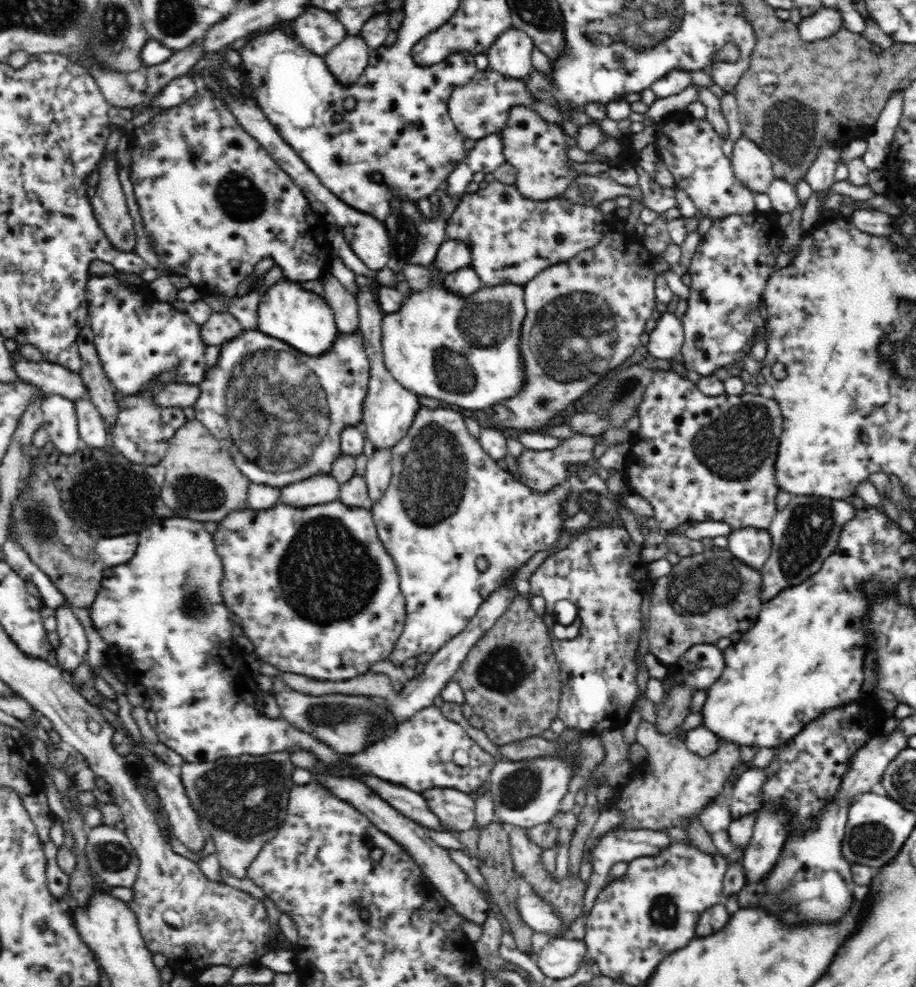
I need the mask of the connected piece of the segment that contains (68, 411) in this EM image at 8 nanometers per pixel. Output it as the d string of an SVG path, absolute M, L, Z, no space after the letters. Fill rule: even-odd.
M45 395L41 400L43 427L49 434L49 440L62 454L74 454L81 444L78 432L75 402L59 395Z

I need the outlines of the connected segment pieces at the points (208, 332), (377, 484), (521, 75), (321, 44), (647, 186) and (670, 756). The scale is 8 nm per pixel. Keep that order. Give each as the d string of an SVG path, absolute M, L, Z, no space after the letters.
M224 310L222 312L213 312L210 318L200 326L200 331L202 342L207 347L220 347L242 334L243 327L235 316Z
M375 449L368 460L365 480L372 505L384 494L391 481L391 454L391 449Z
M512 27L492 43L488 49L488 69L504 77L523 79L532 72L533 40L523 31Z
M310 6L294 19L291 29L314 54L325 55L346 38L345 26L330 12Z
M639 165L634 168L638 175L637 186L642 192L642 205L659 215L670 208L676 207L676 187L664 188L660 186L654 178L650 177L648 173Z
M641 720L636 729L635 740L647 750L648 764L646 764L646 772L642 768L642 774L638 774L638 778L634 782L626 784L626 788L616 798L611 798L604 804L606 809L616 807L616 809L624 812L624 820L620 822L620 826L617 826L618 829L646 829L664 833L672 827L684 829L685 818L698 819L701 814L700 811L707 808L707 805L710 805L710 802L720 792L727 790L726 780L740 761L740 746L736 742L729 742L729 739L724 739L722 735L718 736L715 751L707 755L698 755L696 752L687 749L685 741L672 737L671 733L662 734L655 729L655 725Z

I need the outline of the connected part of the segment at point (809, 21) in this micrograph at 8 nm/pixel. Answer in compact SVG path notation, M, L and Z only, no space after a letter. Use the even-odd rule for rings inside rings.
M822 7L816 14L802 17L797 27L802 40L814 42L838 33L842 23L843 18L839 10Z

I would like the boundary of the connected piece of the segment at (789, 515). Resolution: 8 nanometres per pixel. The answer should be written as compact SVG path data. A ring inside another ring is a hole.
M791 495L789 503L774 515L767 528L772 539L772 550L766 564L759 570L762 577L762 599L769 601L784 588L798 586L816 574L821 563L832 556L844 524L852 518L854 507L845 500Z

